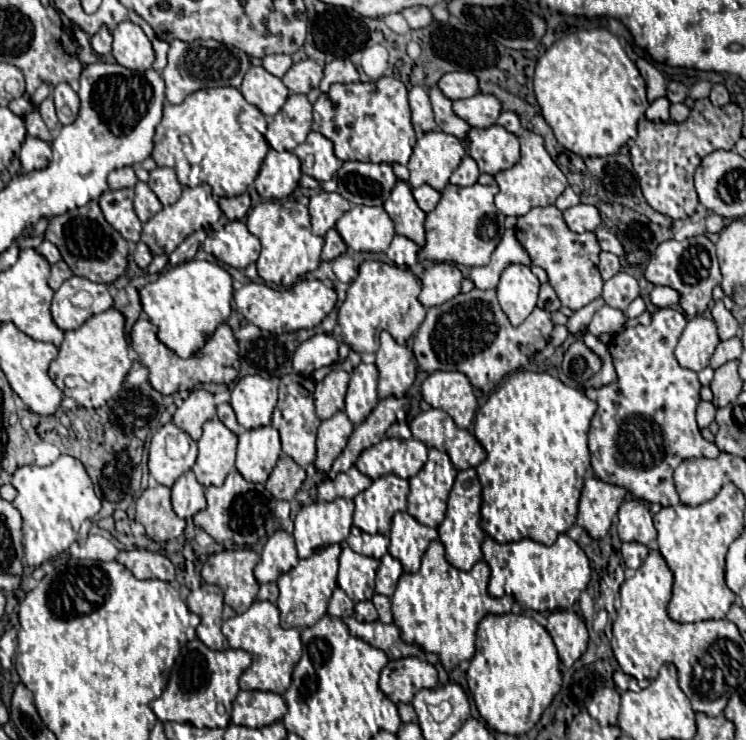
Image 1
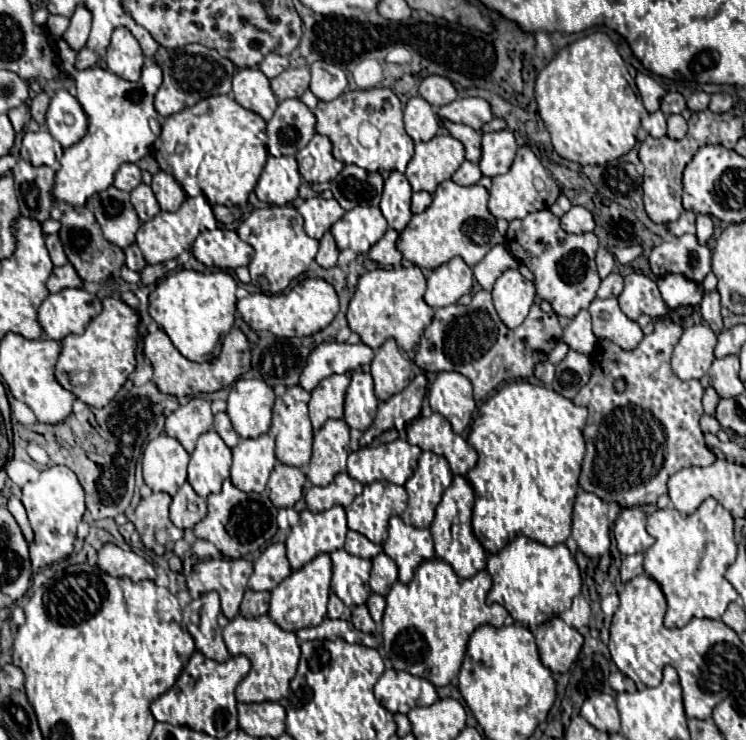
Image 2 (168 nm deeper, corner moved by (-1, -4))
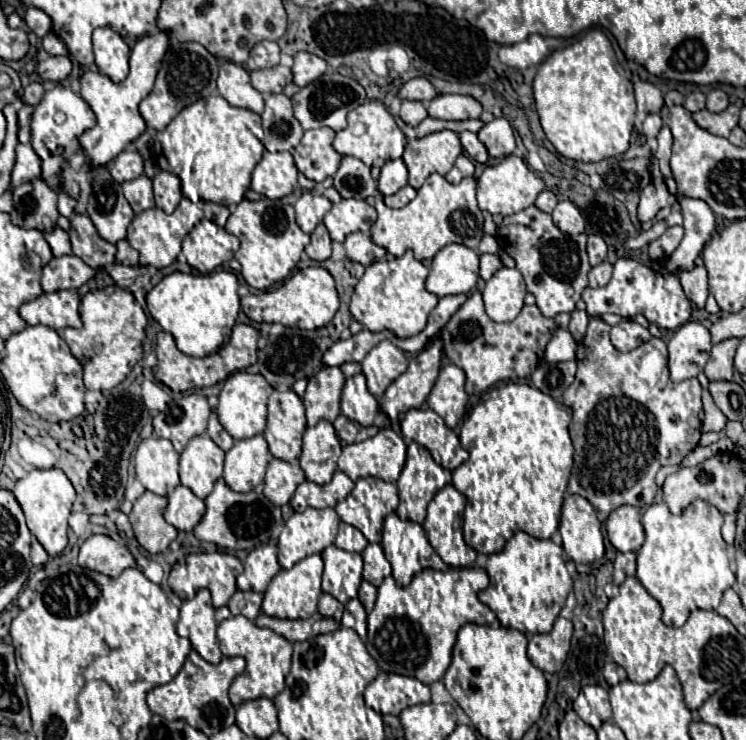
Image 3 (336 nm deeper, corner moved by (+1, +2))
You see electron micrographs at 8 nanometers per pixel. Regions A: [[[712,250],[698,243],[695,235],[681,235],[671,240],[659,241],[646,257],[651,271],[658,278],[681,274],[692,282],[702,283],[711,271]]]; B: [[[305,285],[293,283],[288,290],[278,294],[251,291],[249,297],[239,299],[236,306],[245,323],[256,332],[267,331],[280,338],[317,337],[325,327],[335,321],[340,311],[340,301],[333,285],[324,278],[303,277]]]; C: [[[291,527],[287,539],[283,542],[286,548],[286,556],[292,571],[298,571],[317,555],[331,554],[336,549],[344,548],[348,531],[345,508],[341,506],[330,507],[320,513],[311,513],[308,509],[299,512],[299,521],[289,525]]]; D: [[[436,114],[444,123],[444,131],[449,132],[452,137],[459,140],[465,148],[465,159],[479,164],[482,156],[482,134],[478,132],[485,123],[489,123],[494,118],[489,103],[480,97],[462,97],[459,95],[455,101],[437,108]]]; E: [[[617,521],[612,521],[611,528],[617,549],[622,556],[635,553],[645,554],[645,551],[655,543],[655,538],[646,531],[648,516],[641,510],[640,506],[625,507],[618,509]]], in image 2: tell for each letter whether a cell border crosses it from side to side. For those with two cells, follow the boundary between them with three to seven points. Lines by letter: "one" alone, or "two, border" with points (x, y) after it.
A: one
B: one
C: one
D: two, border (441, 120), (445, 119), (462, 123), (470, 126), (477, 132)
E: one

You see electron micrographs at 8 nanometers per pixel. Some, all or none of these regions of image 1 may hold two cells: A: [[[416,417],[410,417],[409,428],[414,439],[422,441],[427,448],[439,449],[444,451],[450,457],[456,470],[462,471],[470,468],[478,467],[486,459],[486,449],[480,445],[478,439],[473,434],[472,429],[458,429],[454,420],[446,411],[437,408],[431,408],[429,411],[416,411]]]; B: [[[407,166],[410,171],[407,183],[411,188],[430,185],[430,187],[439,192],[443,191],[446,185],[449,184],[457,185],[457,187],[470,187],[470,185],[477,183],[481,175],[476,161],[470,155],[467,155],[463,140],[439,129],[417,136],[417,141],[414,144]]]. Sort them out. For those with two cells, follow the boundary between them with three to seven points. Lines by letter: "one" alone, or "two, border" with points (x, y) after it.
A: one
B: two, border (466, 155), (451, 173), (448, 180), (449, 183)

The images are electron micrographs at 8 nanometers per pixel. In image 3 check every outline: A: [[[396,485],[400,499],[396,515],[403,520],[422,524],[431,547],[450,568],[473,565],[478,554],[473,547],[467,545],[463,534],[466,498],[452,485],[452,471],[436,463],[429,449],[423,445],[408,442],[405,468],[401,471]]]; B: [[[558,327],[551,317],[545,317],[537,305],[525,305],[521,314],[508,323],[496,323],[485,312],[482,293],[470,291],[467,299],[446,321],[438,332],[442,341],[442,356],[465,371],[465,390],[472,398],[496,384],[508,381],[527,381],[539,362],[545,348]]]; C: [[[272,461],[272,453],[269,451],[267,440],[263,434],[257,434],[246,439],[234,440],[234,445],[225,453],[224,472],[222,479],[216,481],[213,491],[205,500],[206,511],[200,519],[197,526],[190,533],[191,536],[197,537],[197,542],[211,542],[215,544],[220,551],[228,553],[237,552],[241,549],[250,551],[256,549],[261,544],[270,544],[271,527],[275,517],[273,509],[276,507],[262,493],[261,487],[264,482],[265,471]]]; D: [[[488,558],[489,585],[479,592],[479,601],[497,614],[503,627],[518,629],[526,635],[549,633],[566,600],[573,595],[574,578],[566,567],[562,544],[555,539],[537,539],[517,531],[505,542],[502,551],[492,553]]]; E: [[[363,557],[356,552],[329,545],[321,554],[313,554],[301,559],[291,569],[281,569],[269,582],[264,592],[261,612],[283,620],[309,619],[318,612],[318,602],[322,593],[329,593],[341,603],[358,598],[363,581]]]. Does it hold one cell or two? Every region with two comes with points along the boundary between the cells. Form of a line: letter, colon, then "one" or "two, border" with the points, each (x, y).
A: two, border (451, 483), (446, 484), (432, 497), (426, 507), (425, 518), (422, 524)
B: one
C: two, border (222, 477), (234, 490), (245, 492), (259, 488)
D: one
E: two, border (320, 554), (319, 556), (323, 562), (321, 589), (324, 592)

